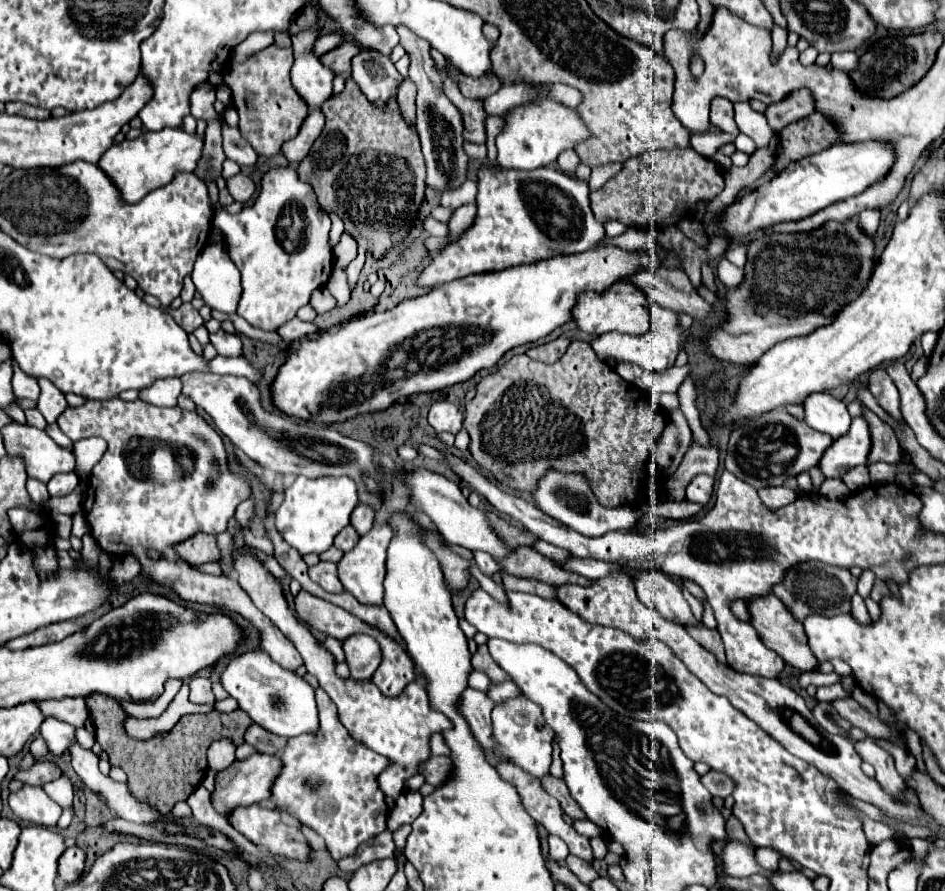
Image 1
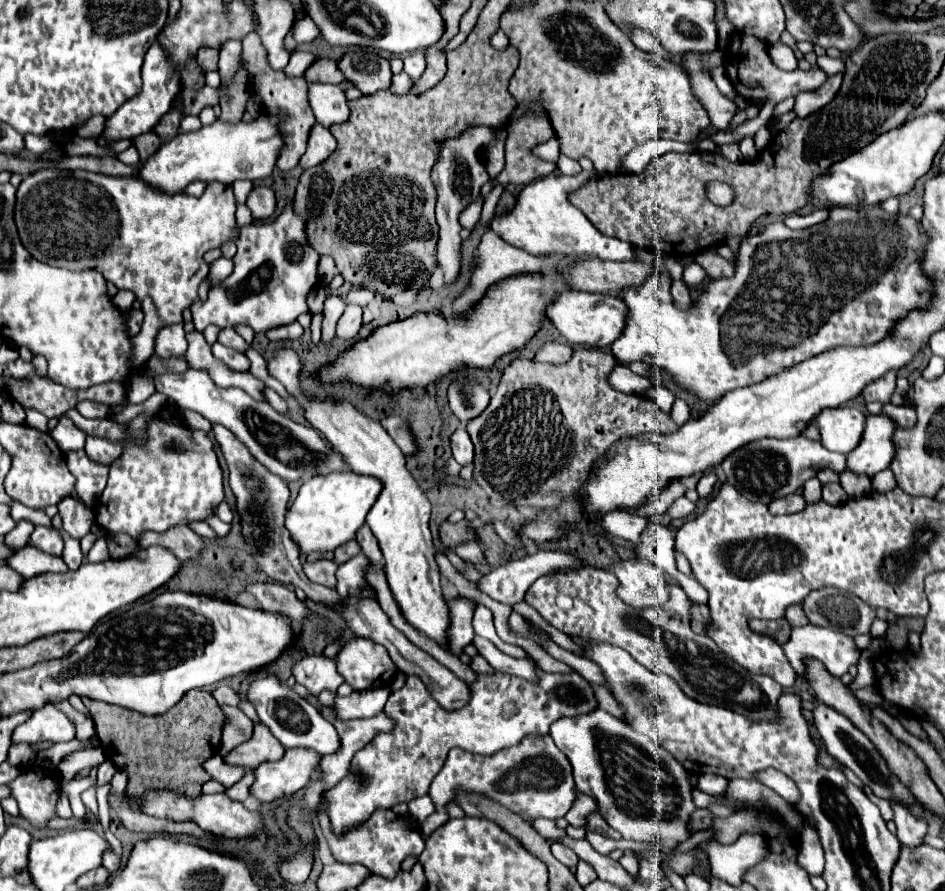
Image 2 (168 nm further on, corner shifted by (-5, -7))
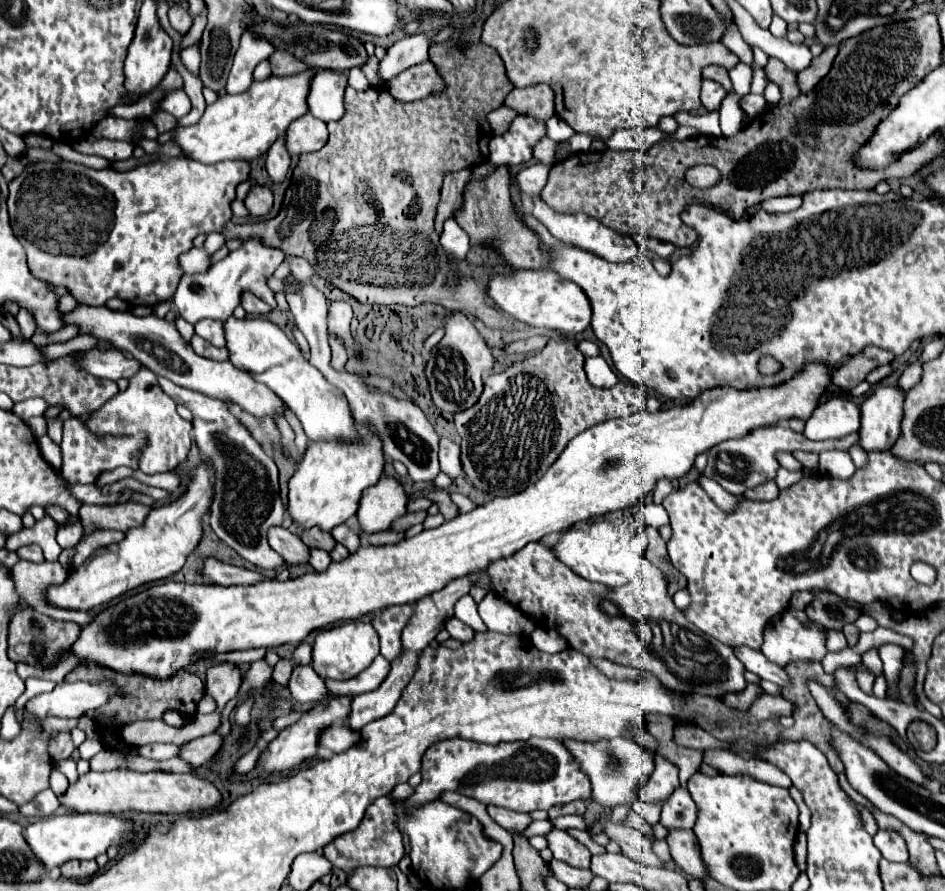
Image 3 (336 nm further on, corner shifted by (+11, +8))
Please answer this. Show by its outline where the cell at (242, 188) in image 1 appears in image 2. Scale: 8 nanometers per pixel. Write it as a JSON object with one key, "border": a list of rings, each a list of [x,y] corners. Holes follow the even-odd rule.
{"border":[[[256,186],[250,196],[248,196],[248,202],[246,206],[252,210],[252,216],[256,220],[266,220],[274,214],[276,210],[276,196],[270,188],[266,186]]]}

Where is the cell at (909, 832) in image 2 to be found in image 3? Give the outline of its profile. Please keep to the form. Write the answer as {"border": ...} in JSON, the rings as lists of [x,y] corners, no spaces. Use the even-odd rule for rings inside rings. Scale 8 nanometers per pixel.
{"border":[[[878,829],[878,833],[874,835],[874,845],[888,861],[908,861],[906,841],[902,839],[900,833],[892,829]]]}

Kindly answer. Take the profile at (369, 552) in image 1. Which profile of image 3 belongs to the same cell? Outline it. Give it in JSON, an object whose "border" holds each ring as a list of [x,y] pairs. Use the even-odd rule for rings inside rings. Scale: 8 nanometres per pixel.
{"border":[[[310,549],[310,565],[316,571],[326,571],[330,563],[332,563],[332,559],[330,559],[328,551],[324,551],[324,549]]]}

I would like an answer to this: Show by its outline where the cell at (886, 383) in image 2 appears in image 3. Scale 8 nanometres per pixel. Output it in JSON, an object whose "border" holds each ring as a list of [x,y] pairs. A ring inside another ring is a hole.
{"border":[[[864,349],[862,353],[846,359],[832,377],[832,383],[842,389],[852,389],[854,385],[862,383],[870,371],[874,371],[880,365],[886,365],[894,359],[892,353],[884,349]]]}

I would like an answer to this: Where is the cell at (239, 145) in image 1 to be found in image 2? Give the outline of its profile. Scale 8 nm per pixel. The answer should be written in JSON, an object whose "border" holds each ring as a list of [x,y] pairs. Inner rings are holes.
{"border":[[[262,114],[252,122],[222,122],[216,120],[210,126],[202,126],[198,132],[178,134],[170,142],[162,144],[160,150],[144,162],[140,178],[154,188],[160,188],[168,194],[182,192],[190,182],[222,182],[232,184],[234,180],[264,180],[272,174],[276,160],[282,150],[280,134],[280,116]]]}

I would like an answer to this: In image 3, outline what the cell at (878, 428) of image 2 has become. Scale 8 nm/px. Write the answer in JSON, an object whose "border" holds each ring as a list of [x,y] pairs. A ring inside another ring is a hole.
{"border":[[[878,387],[860,405],[862,425],[858,445],[864,451],[886,451],[900,435],[904,393],[898,387]]]}

